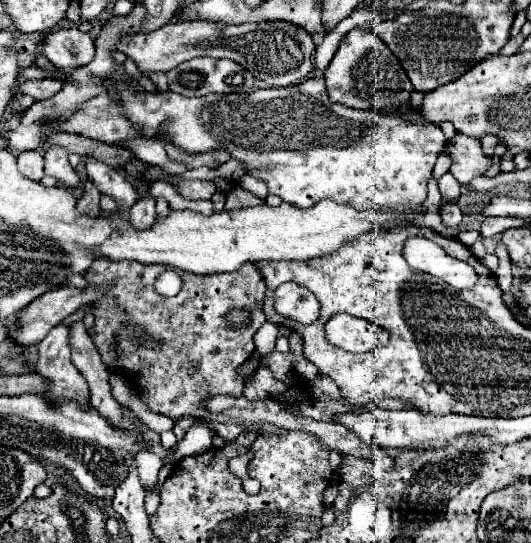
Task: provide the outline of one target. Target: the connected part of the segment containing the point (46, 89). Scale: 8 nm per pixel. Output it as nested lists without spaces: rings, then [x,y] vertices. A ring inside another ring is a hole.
[[[40,79],[40,81],[24,81],[20,85],[20,91],[24,91],[26,95],[34,97],[34,99],[48,99],[54,93],[58,93],[62,89],[62,81],[60,79]]]

